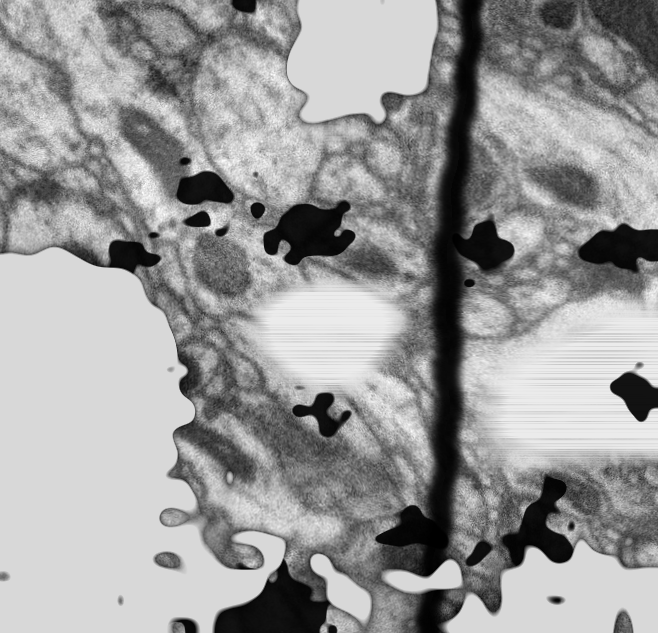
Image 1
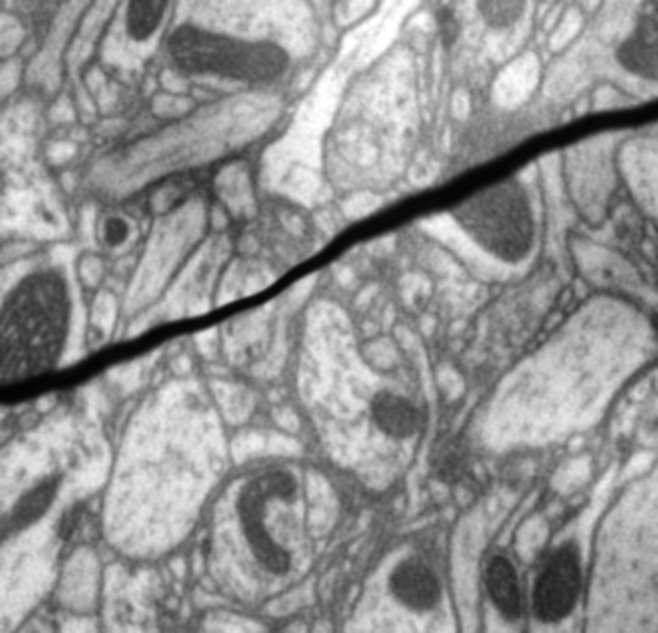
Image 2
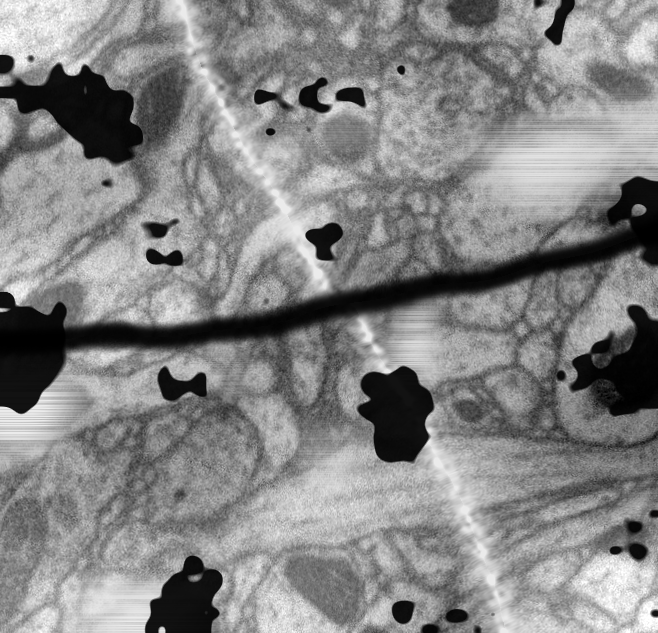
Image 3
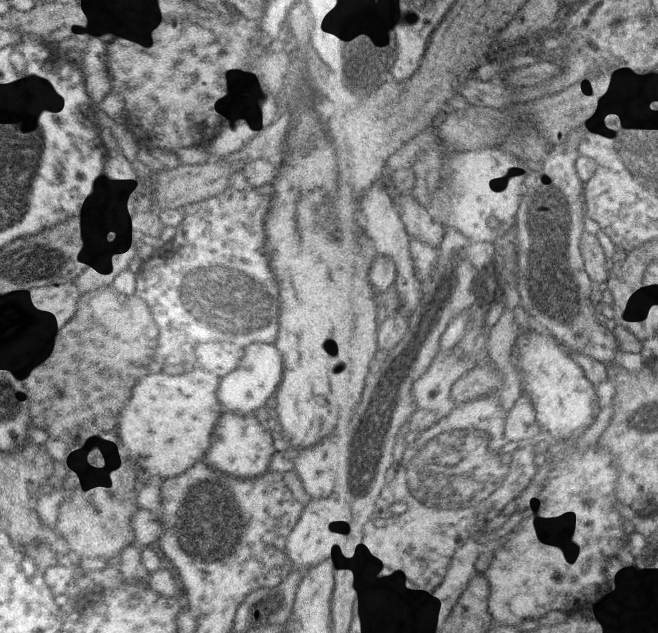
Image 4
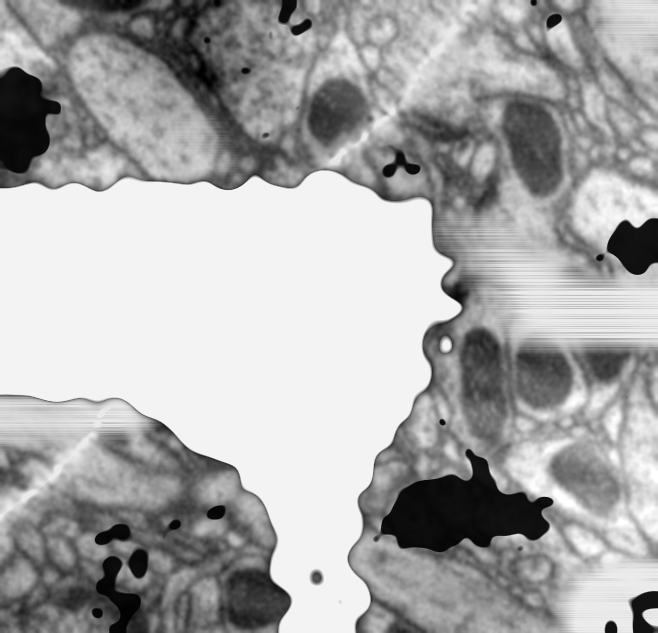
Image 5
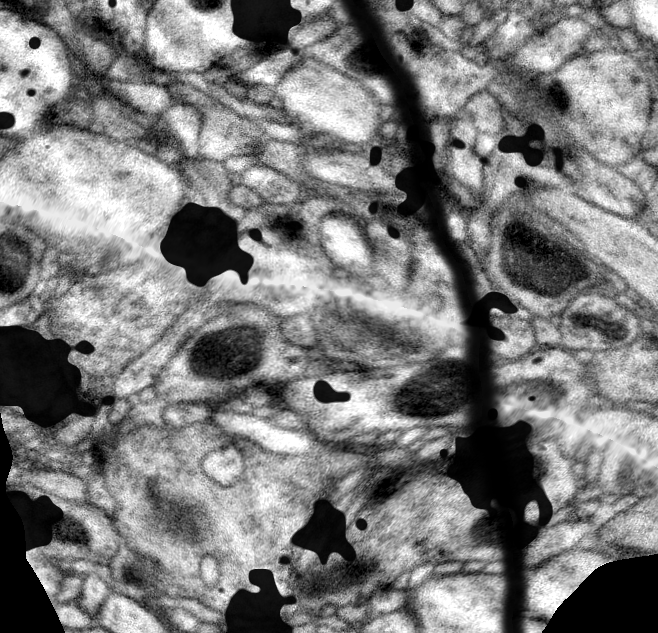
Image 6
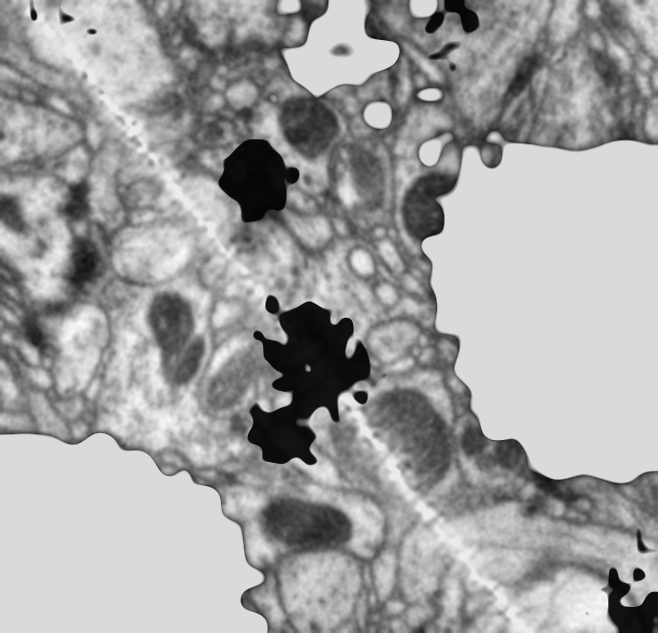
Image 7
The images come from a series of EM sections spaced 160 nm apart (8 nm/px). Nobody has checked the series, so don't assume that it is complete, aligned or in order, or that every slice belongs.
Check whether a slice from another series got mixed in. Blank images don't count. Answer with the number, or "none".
4

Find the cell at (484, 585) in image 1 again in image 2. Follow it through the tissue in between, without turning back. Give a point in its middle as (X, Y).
(347, 9)

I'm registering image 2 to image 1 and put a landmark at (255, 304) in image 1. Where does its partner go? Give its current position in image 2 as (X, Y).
(178, 278)

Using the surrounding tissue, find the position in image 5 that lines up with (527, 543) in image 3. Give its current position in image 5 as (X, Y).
(67, 543)

